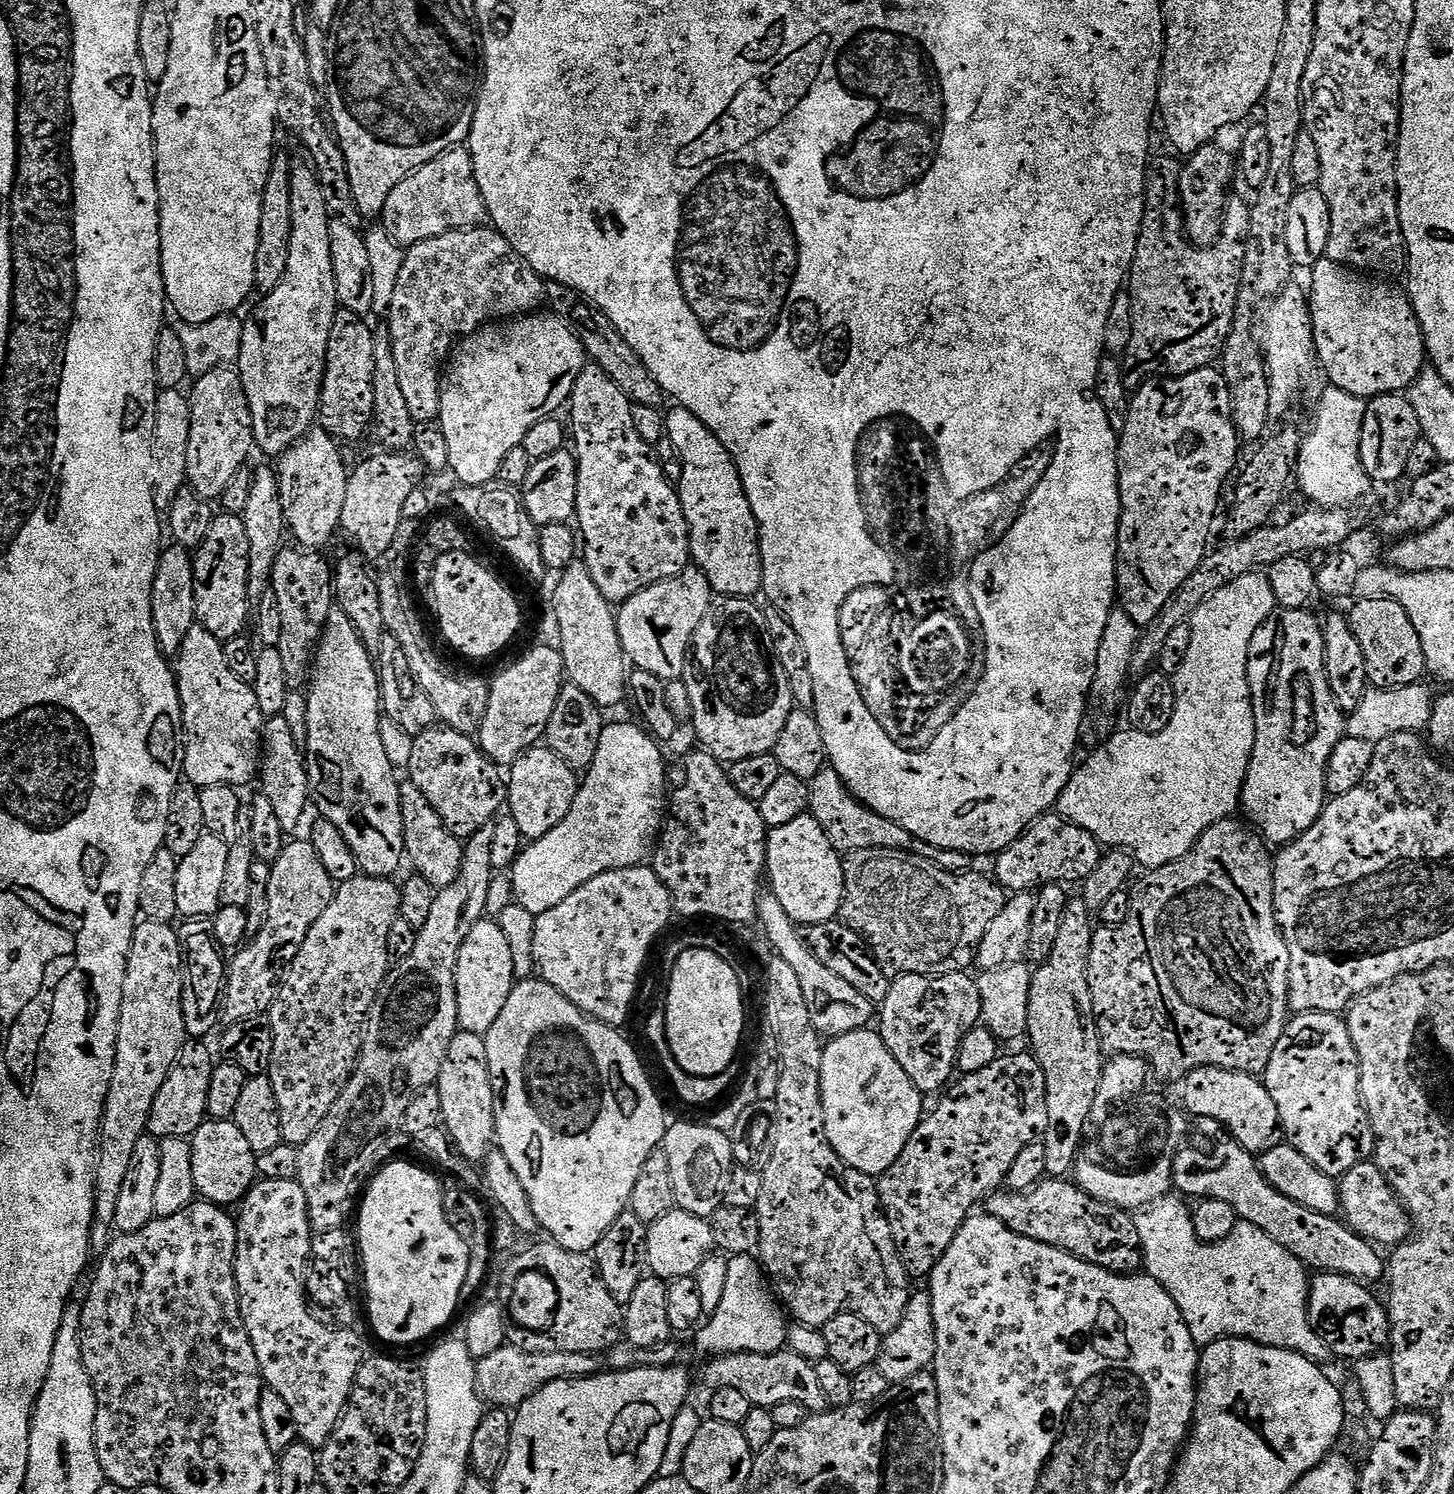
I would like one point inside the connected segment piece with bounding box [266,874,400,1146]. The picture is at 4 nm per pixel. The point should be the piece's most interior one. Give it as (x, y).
(323, 998)

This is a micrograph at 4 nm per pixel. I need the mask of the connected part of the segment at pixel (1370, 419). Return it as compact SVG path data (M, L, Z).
M1404 394L1373 396L1367 401L1367 406L1360 435L1360 461L1369 481L1376 485L1404 480L1410 452L1414 444L1422 437L1416 407Z

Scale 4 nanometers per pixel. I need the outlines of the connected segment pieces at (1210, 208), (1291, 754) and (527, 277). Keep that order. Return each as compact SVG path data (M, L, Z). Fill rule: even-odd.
M1217 146L1200 148L1191 153L1178 172L1178 203L1184 217L1184 230L1197 246L1211 246L1220 236L1220 225L1224 222L1224 206L1230 199L1228 187L1232 184L1234 160Z
M1277 607L1254 634L1248 651L1248 681L1256 737L1240 802L1242 812L1248 815L1247 823L1259 830L1263 839L1272 846L1283 846L1298 839L1310 830L1310 826L1314 826L1314 822L1318 822L1330 796L1327 788L1328 763L1335 747L1346 736L1345 713L1341 712L1326 678L1324 629L1321 621L1316 621L1309 612L1303 608Z
M464 226L405 251L386 327L392 339L394 366L398 366L398 383L413 420L435 421L439 417L442 369L454 341L489 322L507 322L535 313L544 300L544 287L541 276L491 226Z

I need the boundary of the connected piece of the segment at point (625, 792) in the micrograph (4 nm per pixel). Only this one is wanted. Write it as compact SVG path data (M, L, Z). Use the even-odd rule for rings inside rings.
M605 723L602 738L598 738L598 754L594 754L594 762L583 773L570 814L566 814L550 834L531 841L512 863L512 899L529 912L529 917L535 918L546 914L546 910L554 910L558 902L570 898L578 886L590 882L590 878L598 878L598 874L619 868L635 868L649 859L666 815L664 787L670 784L666 768L664 772L664 756L660 748L661 745L639 723Z

